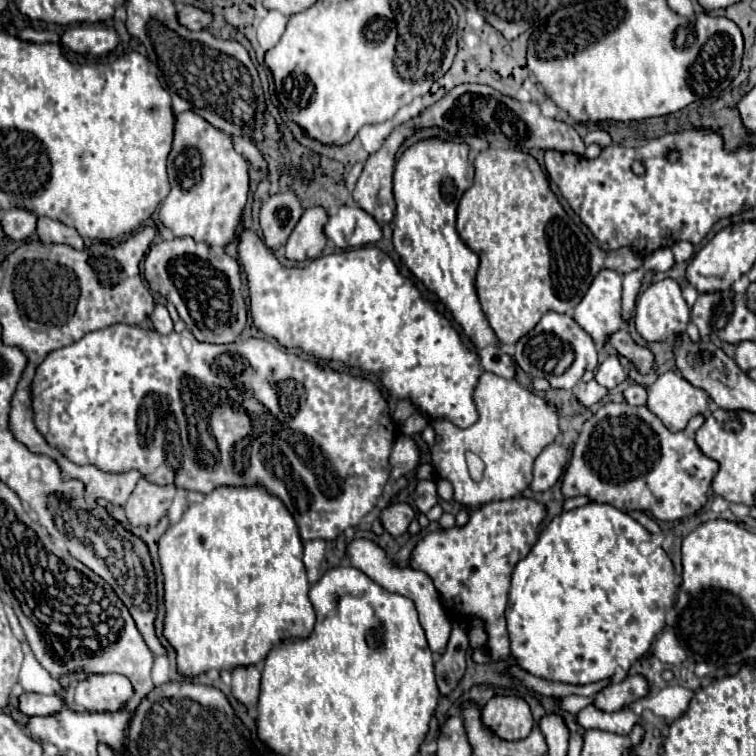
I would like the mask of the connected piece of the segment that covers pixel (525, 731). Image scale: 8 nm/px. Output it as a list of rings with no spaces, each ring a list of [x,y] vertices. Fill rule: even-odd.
[[[495,695],[483,707],[483,723],[501,739],[515,741],[529,735],[533,717],[529,705],[521,697]]]

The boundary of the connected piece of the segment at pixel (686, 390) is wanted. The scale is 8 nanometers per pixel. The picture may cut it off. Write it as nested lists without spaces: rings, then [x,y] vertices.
[[[667,371],[649,387],[647,407],[669,431],[677,433],[687,427],[691,417],[707,411],[707,393],[693,387],[677,371]]]

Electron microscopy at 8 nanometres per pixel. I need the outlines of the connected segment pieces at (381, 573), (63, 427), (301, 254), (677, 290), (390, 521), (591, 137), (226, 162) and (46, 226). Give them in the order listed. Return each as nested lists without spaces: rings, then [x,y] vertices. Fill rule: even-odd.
[[[353,539],[349,545],[347,545],[347,551],[345,551],[345,557],[349,559],[349,563],[357,569],[361,569],[367,577],[371,577],[377,585],[381,585],[385,591],[391,591],[391,593],[399,593],[399,595],[405,595],[409,599],[413,599],[415,607],[417,607],[417,613],[419,613],[419,621],[427,633],[427,641],[429,641],[429,647],[431,651],[437,651],[437,653],[443,653],[445,651],[445,645],[449,641],[449,633],[451,633],[451,621],[449,621],[449,615],[447,611],[443,609],[443,605],[439,603],[439,593],[431,581],[431,577],[423,571],[417,571],[413,567],[397,567],[389,557],[387,553],[373,541],[369,539]]]
[[[111,325],[99,331],[87,333],[81,341],[61,347],[47,355],[47,359],[39,365],[33,379],[33,411],[35,425],[43,433],[43,437],[57,449],[61,449],[73,463],[77,465],[97,465],[109,473],[125,473],[129,469],[141,471],[143,477],[157,485],[175,483],[177,487],[193,489],[199,493],[211,493],[219,485],[263,485],[267,491],[277,495],[289,513],[295,517],[301,539],[335,539],[347,527],[359,525],[359,521],[375,509],[381,499],[383,487],[389,479],[387,461],[391,455],[391,445],[395,443],[395,421],[389,415],[389,403],[383,397],[383,391],[371,383],[363,375],[343,375],[333,369],[325,369],[317,363],[305,361],[295,353],[289,353],[281,347],[275,347],[267,339],[249,337],[247,341],[231,343],[231,345],[211,345],[195,341],[191,331],[159,335],[153,329],[141,329],[131,325]],[[259,407],[265,407],[267,413],[259,413]],[[249,437],[249,453],[247,463],[237,463],[235,453],[237,447]],[[205,439],[213,439],[213,443],[205,443]]]
[[[309,207],[303,211],[303,217],[295,225],[289,241],[287,241],[287,259],[291,261],[307,261],[321,255],[327,237],[323,233],[323,225],[327,223],[327,211],[323,207]]]
[[[667,277],[663,281],[651,283],[639,297],[635,307],[635,327],[645,341],[665,341],[669,337],[685,333],[685,325],[691,319],[691,311],[681,295],[681,287],[675,279]]]
[[[395,503],[381,511],[381,521],[385,531],[389,531],[395,537],[403,535],[413,519],[415,519],[415,509],[409,503]]]
[[[597,129],[597,131],[591,131],[591,133],[587,133],[583,141],[585,141],[585,145],[597,143],[599,147],[607,147],[607,145],[611,145],[611,135],[609,135],[607,131],[603,131],[603,129]]]
[[[179,113],[171,153],[167,157],[171,191],[161,203],[159,221],[169,227],[175,237],[193,237],[195,241],[225,247],[235,239],[243,221],[249,195],[247,171],[249,163],[233,149],[229,135],[207,125],[197,113]]]
[[[39,217],[37,235],[43,243],[65,243],[73,249],[83,249],[85,247],[81,235],[73,227],[61,223],[61,221],[49,219],[49,217]]]

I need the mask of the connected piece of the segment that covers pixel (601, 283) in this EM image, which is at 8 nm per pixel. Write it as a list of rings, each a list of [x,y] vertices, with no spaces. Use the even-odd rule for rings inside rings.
[[[601,269],[595,275],[595,281],[591,281],[587,293],[583,295],[583,301],[575,307],[573,319],[597,341],[605,343],[607,337],[623,327],[621,319],[621,275],[611,269]]]

